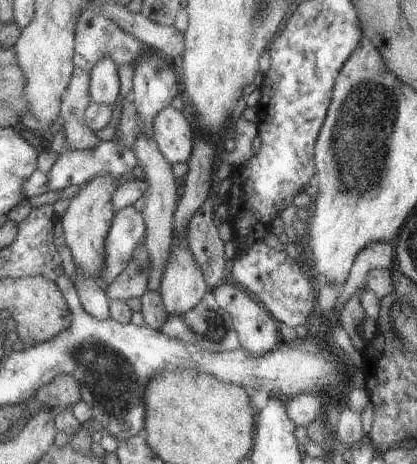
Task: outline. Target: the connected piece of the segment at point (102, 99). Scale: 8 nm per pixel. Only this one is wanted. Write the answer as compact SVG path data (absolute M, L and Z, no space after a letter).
M104 56L91 68L90 96L96 104L116 104L120 96L120 80L117 64Z

